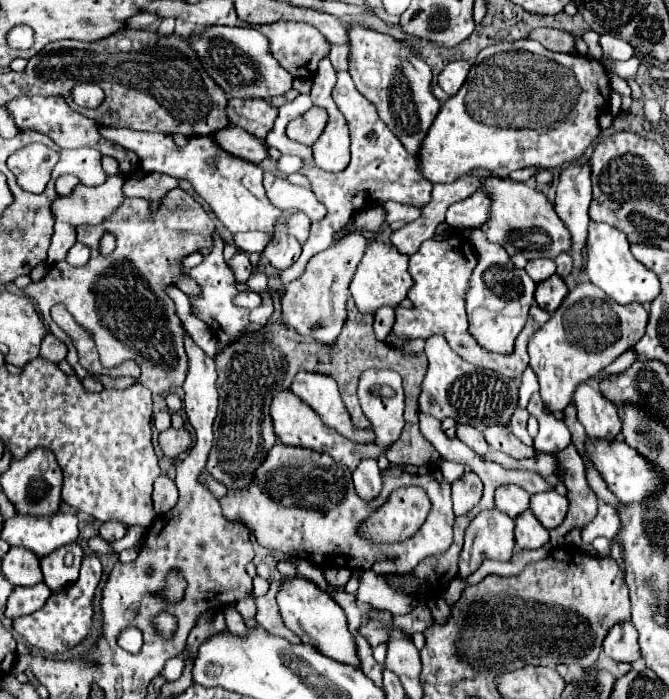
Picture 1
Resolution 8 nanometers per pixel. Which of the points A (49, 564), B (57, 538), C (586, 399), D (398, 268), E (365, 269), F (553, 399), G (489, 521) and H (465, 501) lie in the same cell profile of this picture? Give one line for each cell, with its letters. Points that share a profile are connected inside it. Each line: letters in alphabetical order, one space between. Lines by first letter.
A
B
C
D E
F
G
H

